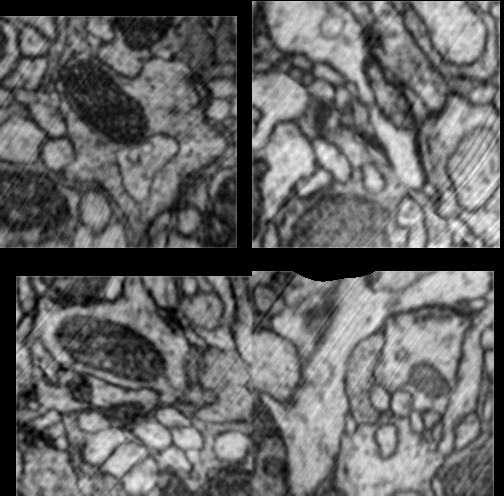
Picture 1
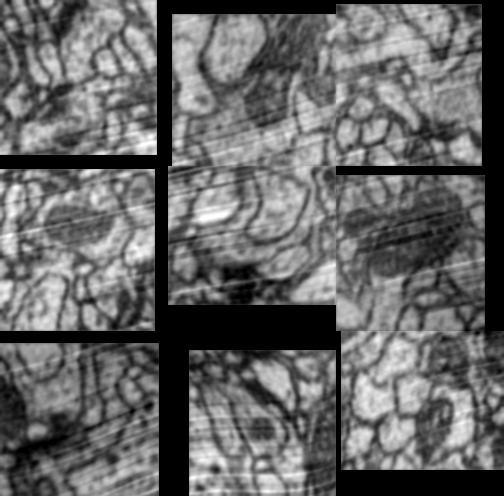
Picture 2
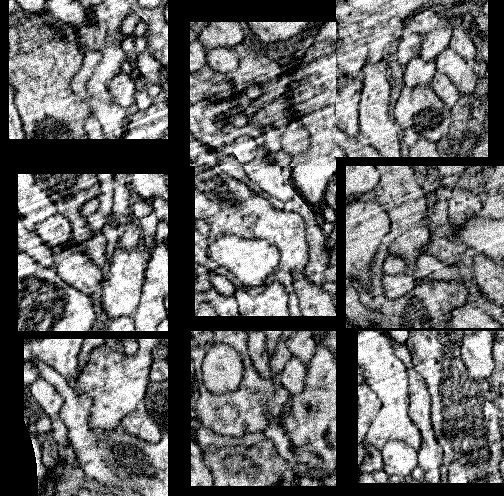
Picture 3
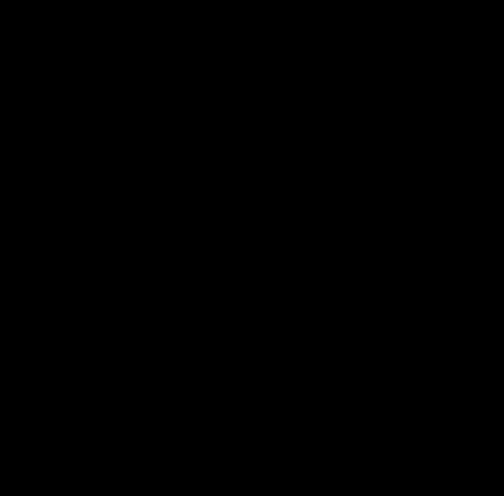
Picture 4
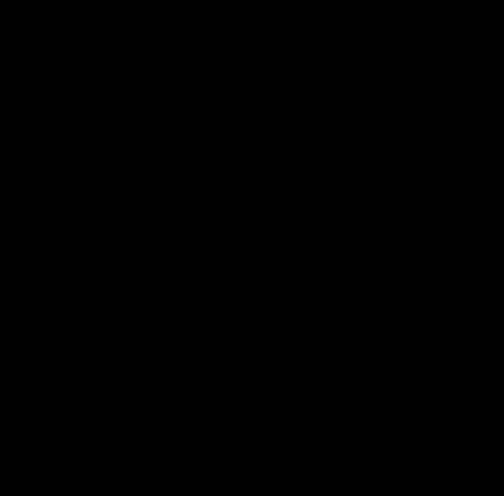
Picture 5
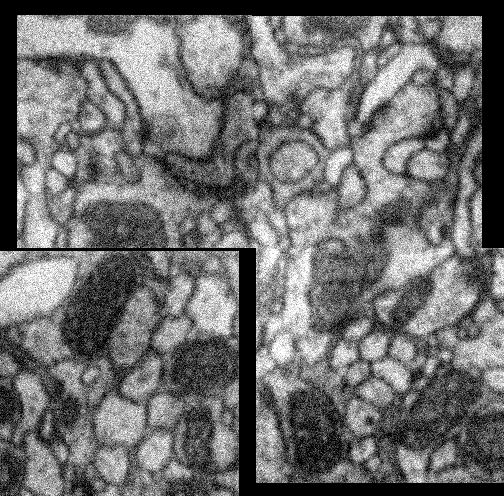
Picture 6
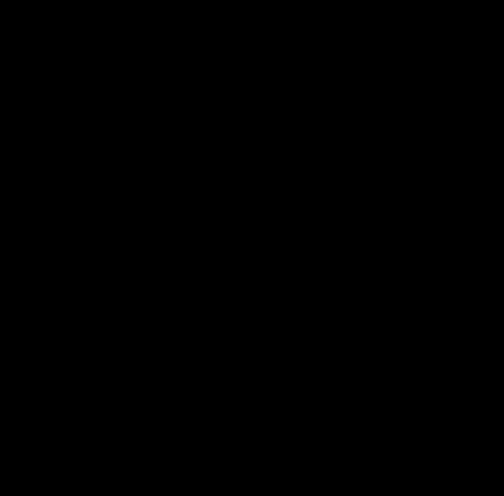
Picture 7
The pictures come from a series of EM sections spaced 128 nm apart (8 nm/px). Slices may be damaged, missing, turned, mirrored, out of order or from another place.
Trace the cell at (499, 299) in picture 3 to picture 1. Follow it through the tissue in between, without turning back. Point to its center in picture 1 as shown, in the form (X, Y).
(94, 208)

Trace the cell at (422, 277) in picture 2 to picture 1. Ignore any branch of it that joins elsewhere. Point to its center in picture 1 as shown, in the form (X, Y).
(31, 42)

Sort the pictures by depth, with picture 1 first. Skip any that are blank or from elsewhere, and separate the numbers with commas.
1, 6, 2, 3

